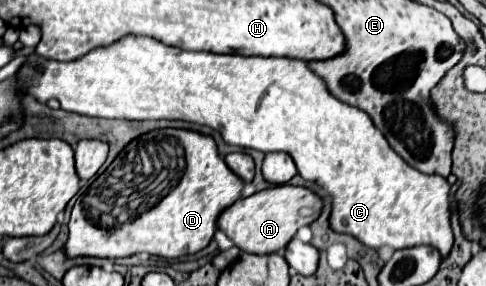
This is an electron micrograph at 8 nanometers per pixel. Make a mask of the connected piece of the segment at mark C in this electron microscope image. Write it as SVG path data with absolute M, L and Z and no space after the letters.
M122 38L120 42L114 42L112 46L106 48L96 48L92 52L88 52L86 56L82 56L80 60L74 62L56 62L56 60L46 60L40 58L38 54L30 54L28 62L22 66L22 70L18 72L18 76L22 76L22 84L28 86L28 94L34 96L38 102L48 102L50 98L58 98L62 108L66 112L76 112L82 116L94 116L94 118L108 118L108 120L184 120L184 122L194 122L200 126L208 126L212 130L218 130L224 138L226 144L232 146L240 146L240 148L252 148L252 150L260 150L264 154L268 154L270 150L282 150L286 154L292 156L298 174L310 182L320 184L330 196L332 196L332 216L330 216L330 226L336 232L346 232L356 236L362 244L370 246L370 248L382 248L382 246L390 246L394 250L400 248L412 248L418 244L430 244L434 248L440 250L442 256L448 256L454 236L452 236L452 228L450 228L450 184L446 182L446 178L442 176L428 176L418 172L416 168L408 166L388 144L388 140L380 134L380 130L372 124L370 116L366 112L362 112L360 108L352 108L344 102L340 102L338 98L334 98L324 80L320 76L316 76L306 62L302 60L292 60L292 58L262 58L262 56L238 56L238 54L208 54L208 52L186 52L180 48L172 48L166 46L158 40L152 38Z

